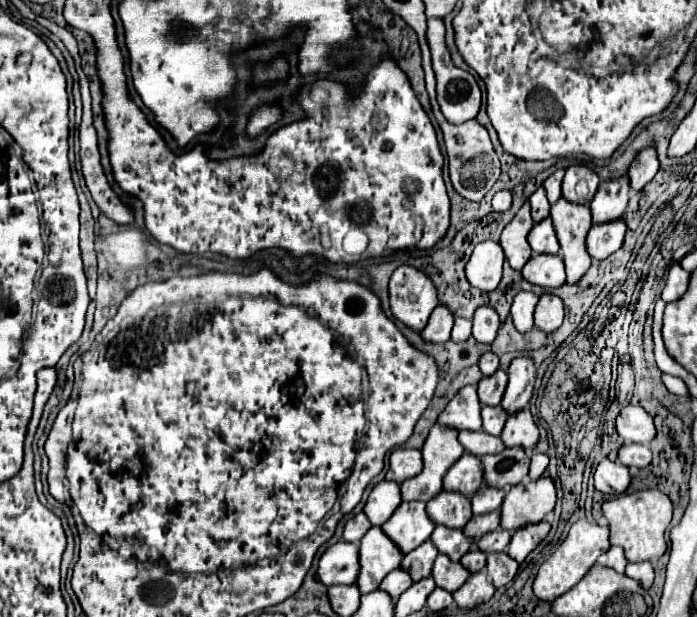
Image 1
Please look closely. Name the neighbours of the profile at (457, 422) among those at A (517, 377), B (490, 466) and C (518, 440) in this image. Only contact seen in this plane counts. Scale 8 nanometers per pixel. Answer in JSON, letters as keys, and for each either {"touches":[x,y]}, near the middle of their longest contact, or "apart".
{"A":"apart","B":"apart","C":"apart"}

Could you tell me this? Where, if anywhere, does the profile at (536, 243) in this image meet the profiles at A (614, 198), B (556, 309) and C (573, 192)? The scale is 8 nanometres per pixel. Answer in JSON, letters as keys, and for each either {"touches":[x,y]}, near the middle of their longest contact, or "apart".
{"A":"apart","B":"apart","C":"apart"}

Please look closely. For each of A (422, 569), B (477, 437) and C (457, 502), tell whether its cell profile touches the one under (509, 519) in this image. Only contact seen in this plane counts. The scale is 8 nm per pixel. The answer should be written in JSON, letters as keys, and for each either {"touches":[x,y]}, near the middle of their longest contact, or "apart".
{"A":"apart","B":"apart","C":"apart"}

